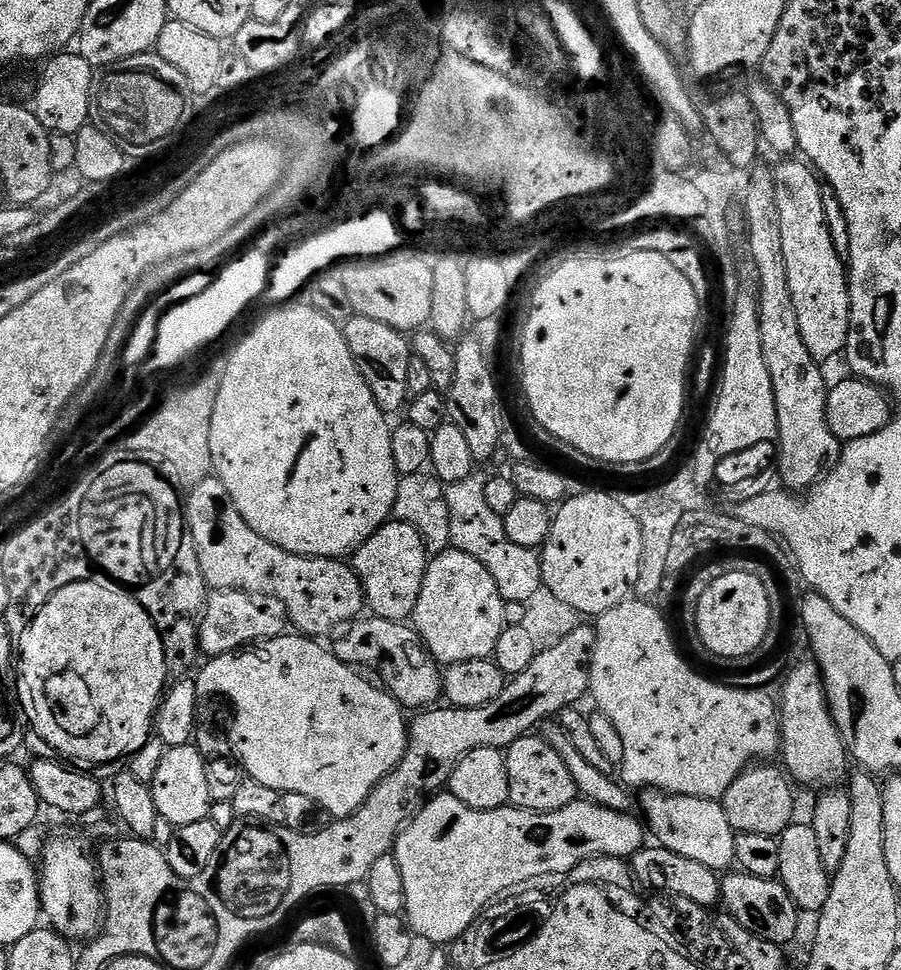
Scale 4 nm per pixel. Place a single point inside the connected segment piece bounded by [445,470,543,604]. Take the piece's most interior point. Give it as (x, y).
(476, 530)

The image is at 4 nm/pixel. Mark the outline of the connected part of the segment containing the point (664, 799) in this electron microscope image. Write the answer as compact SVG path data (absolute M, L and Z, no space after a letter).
M648 790L643 793L640 804L644 807L643 819L646 821L647 831L650 833L657 845L674 854L680 854L682 858L688 858L690 862L702 862L702 866L710 866L718 874L731 869L735 865L734 842L737 833L733 832L732 827L726 822L724 807L712 798L700 796L669 796L666 792Z

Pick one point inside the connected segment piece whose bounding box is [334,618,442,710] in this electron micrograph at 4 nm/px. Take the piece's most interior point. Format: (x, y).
(413, 678)

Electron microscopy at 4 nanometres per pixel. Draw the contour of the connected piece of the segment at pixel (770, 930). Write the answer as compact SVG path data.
M739 870L728 875L725 875L720 881L722 908L725 908L736 919L733 921L739 927L745 928L750 934L771 944L788 946L800 928L802 913L779 879L754 878Z

